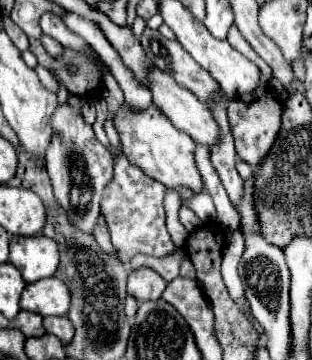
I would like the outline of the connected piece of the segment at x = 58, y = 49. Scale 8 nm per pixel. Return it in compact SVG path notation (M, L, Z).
M43 35L41 37L41 43L44 49L46 49L52 57L60 57L60 55L62 55L62 45L60 45L60 43L56 43L52 37Z

